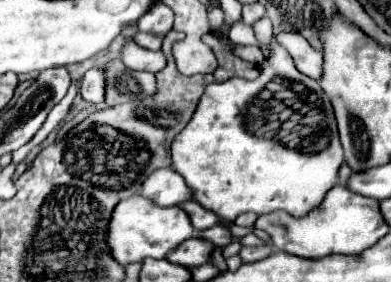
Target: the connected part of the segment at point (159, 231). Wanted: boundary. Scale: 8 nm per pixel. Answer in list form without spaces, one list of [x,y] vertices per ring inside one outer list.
[[[141,195],[121,201],[115,207],[115,213],[109,225],[111,255],[123,265],[143,261],[147,257],[163,259],[169,251],[175,249],[175,245],[181,245],[185,239],[193,235],[195,235],[195,227],[191,225],[189,215],[183,213],[181,207],[159,207]]]

